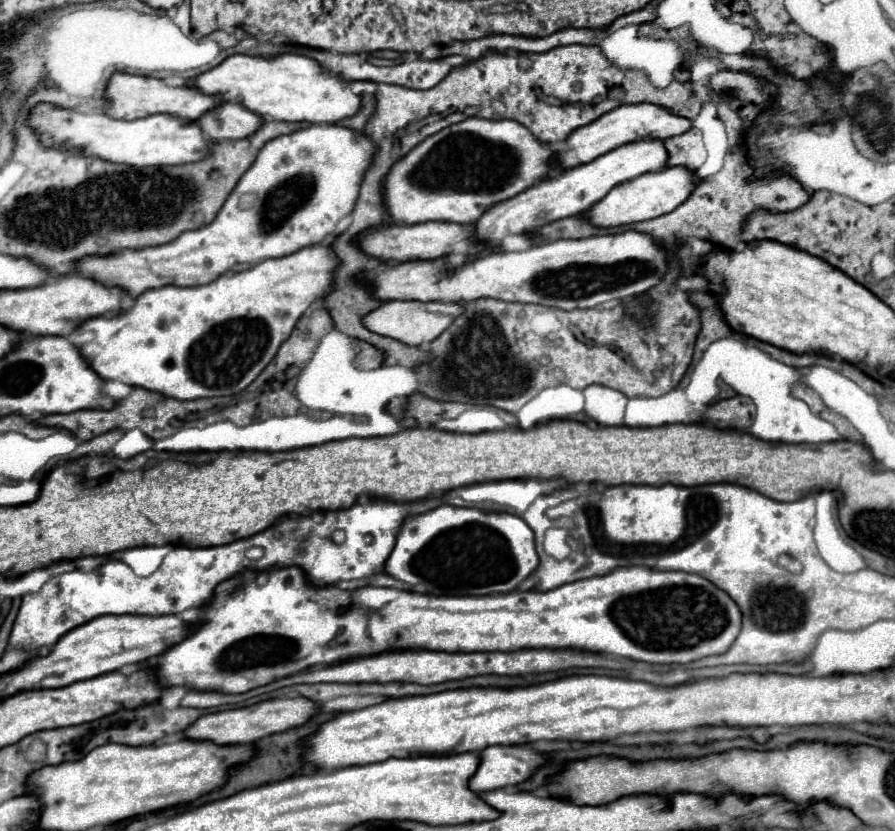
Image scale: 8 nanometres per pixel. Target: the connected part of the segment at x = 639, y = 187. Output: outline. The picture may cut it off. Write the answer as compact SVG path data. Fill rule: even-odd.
M680 165L664 167L662 171L640 175L638 179L632 179L628 183L614 187L602 201L594 203L588 209L590 221L598 227L616 227L616 225L628 225L628 223L660 217L664 213L674 211L682 201L686 201L698 183L700 179L694 175L694 171Z

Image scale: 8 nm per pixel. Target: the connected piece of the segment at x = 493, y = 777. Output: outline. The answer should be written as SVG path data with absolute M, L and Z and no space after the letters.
M490 745L480 751L476 773L468 781L468 789L484 793L506 785L526 781L542 763L546 755L532 745Z

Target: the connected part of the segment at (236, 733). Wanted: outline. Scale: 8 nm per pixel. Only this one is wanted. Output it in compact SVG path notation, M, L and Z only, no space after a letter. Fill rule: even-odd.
M286 697L286 699L268 699L250 707L242 709L228 709L228 711L218 711L218 713L208 713L198 717L194 725L188 725L184 729L184 737L192 741L212 741L216 745L252 745L258 739L286 731L290 727L298 727L306 723L312 715L316 713L314 703L306 701L304 697Z

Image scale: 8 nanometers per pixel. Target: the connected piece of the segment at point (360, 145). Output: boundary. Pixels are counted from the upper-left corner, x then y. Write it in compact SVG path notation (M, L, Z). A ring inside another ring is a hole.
M318 123L276 137L260 149L254 165L242 175L236 189L226 199L224 207L210 225L204 225L202 229L196 231L186 231L178 239L166 245L146 247L146 249L126 249L108 257L84 257L82 261L78 261L76 269L80 275L94 277L104 285L118 285L130 291L132 297L138 297L148 289L158 289L164 285L178 285L178 287L206 285L218 279L222 273L230 271L238 263L256 265L264 259L296 253L302 247L322 243L334 231L336 223L354 209L360 193L360 183L364 179L364 173L372 165L374 155L376 155L376 145L370 141L370 137L366 137L364 133L356 133L350 127L334 123Z

